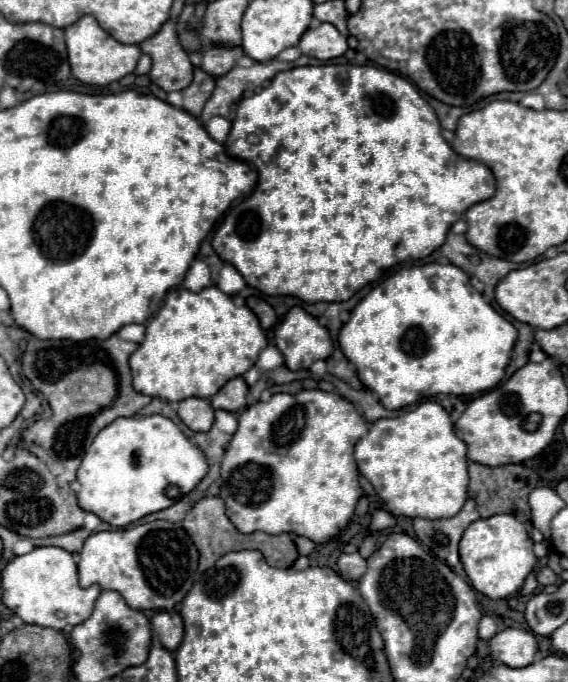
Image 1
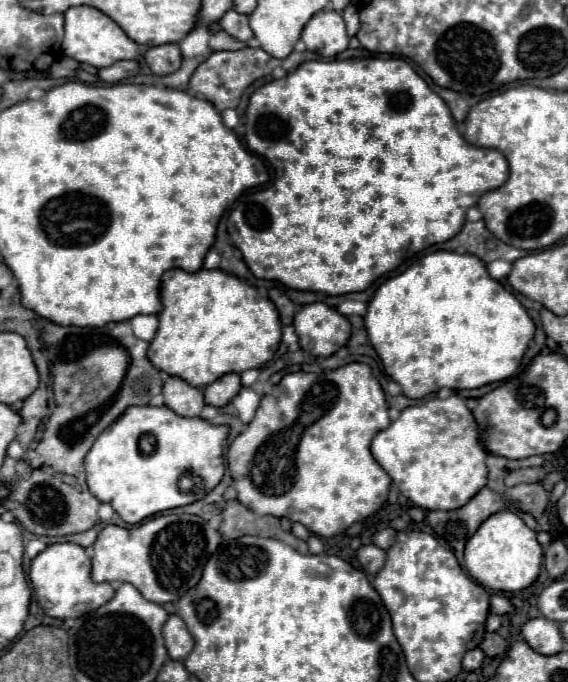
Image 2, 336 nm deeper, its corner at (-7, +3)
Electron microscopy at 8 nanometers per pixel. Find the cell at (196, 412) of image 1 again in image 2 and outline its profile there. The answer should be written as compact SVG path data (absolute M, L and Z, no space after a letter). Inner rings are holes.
M170 376L170 380L164 382L162 394L164 394L164 404L180 416L188 416L188 418L200 416L202 408L206 406L204 392L176 376Z

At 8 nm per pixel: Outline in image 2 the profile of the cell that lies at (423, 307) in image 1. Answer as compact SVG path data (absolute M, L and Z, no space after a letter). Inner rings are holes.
M446 250L426 254L402 274L388 278L370 300L364 322L370 344L382 358L384 370L388 368L386 374L402 386L402 392L408 398L414 400L436 394L438 388L444 386L452 390L480 388L484 384L512 378L518 372L522 356L536 330L520 300L488 274L486 264L478 256Z

